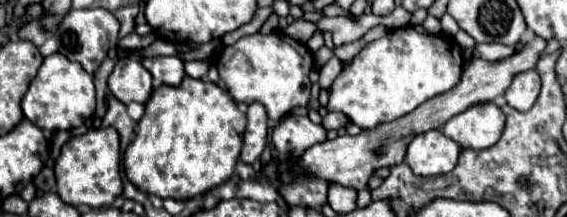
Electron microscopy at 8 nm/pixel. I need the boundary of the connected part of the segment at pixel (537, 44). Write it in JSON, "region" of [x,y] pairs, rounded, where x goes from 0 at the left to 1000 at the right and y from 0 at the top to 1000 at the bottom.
{"region":[[[945,166],[942,184],[935,184],[924,212],[924,230],[903,249],[899,267],[875,276],[875,286],[861,286],[854,267],[836,267],[829,286],[829,304],[815,332],[811,387],[801,396],[797,415],[790,415],[776,442],[765,442],[762,461],[751,461],[744,488],[737,488],[723,525],[713,525],[681,571],[667,571],[656,599],[638,599],[631,627],[610,618],[610,627],[596,627],[589,645],[554,664],[543,691],[536,691],[533,719],[511,719],[504,737],[504,783],[515,811],[564,820],[575,839],[593,839],[593,848],[624,866],[624,876],[638,876],[660,783],[667,783],[674,765],[688,774],[713,737],[716,682],[730,627],[765,599],[765,590],[780,590],[787,571],[787,553],[794,553],[801,525],[818,516],[825,488],[847,479],[847,470],[868,470],[878,433],[889,433],[889,415],[899,396],[903,359],[914,332],[924,332],[924,323],[935,323],[945,304],[959,212],[963,212],[963,184]]]}

